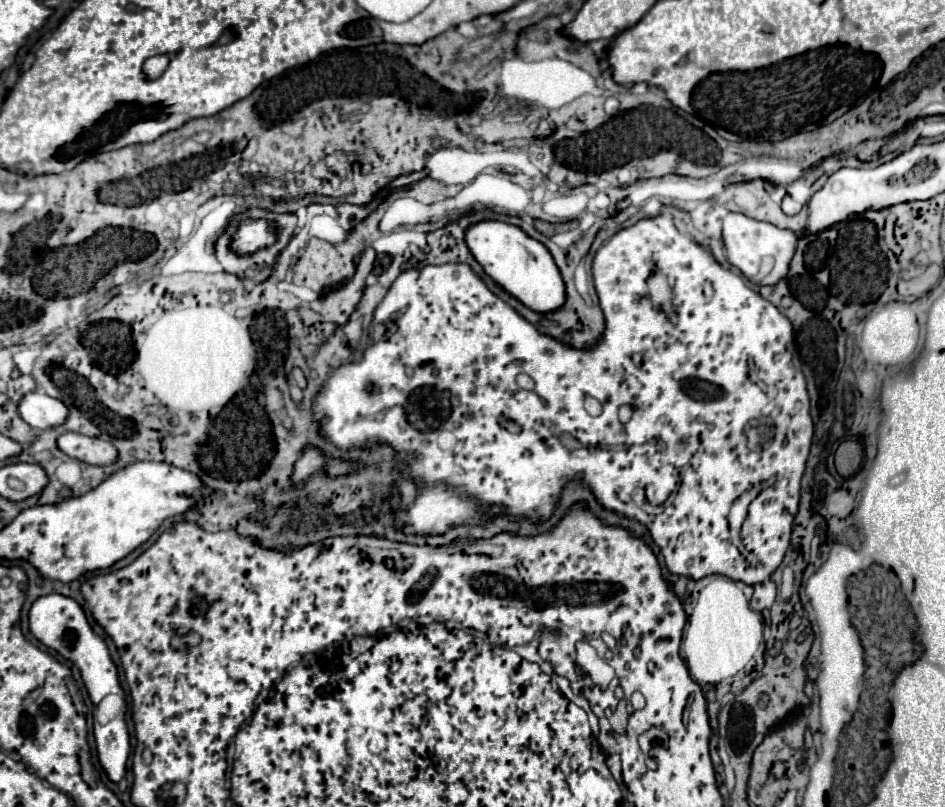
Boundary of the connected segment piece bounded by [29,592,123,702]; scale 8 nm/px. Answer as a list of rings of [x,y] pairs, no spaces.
[[[55,592],[41,596],[37,602],[33,602],[33,606],[29,610],[29,628],[41,644],[57,650],[63,658],[67,658],[75,666],[79,666],[83,682],[85,682],[93,702],[101,702],[101,698],[107,694],[121,694],[123,692],[119,686],[117,668],[109,656],[107,644],[91,630],[81,606],[73,598],[63,596],[63,594],[55,594]]]

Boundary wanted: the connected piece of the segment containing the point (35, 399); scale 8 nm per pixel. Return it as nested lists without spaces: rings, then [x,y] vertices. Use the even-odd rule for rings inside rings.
[[[31,392],[29,396],[25,396],[21,400],[19,414],[33,428],[49,430],[67,420],[69,408],[57,398],[51,398],[47,394],[39,394],[39,392]],[[45,420],[49,420],[49,422],[45,422]]]

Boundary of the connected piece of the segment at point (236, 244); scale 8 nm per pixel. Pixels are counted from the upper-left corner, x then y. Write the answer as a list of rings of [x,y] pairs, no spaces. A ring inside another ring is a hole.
[[[243,220],[233,236],[233,250],[237,254],[251,254],[275,242],[275,232],[267,220]]]

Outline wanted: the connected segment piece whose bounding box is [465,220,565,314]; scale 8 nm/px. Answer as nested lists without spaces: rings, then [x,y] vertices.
[[[485,220],[473,224],[465,234],[465,240],[485,274],[527,308],[549,314],[565,304],[565,284],[553,256],[541,242],[525,236],[521,228],[499,220]]]

